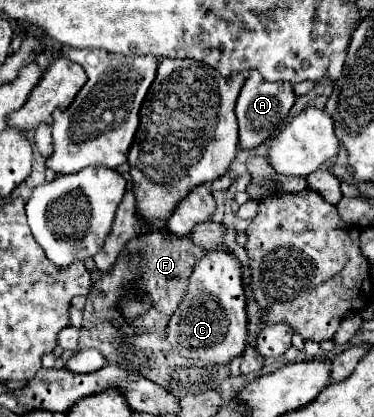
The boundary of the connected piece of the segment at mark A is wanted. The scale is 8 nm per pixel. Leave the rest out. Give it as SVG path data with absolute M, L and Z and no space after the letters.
M249 71L249 77L241 89L241 95L237 99L237 107L235 107L235 115L239 119L239 145L241 149L249 151L253 147L259 147L261 143L265 143L273 129L277 129L281 125L281 119L285 119L285 115L289 113L289 109L295 103L295 95L289 83L269 83L265 81L259 71Z

